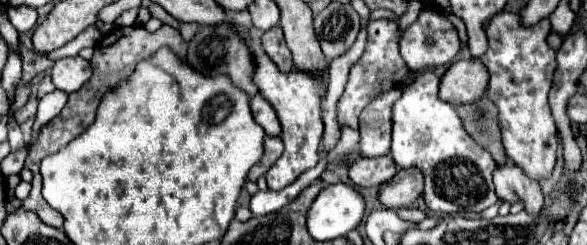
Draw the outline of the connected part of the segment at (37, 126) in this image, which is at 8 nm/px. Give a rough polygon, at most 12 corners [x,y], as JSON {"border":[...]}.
{"border":[[53,90],[41,98],[35,116],[31,142],[33,150],[37,132],[63,110],[67,94]]}

